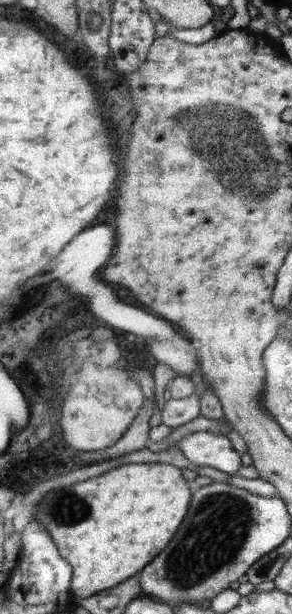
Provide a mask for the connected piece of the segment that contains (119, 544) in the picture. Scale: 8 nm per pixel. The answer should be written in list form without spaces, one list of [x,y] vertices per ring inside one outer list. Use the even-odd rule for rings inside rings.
[[[130,463],[101,477],[51,489],[33,511],[33,519],[51,536],[60,556],[72,567],[71,591],[78,598],[93,597],[141,571],[171,541],[183,521],[191,491],[180,468],[171,464]]]

